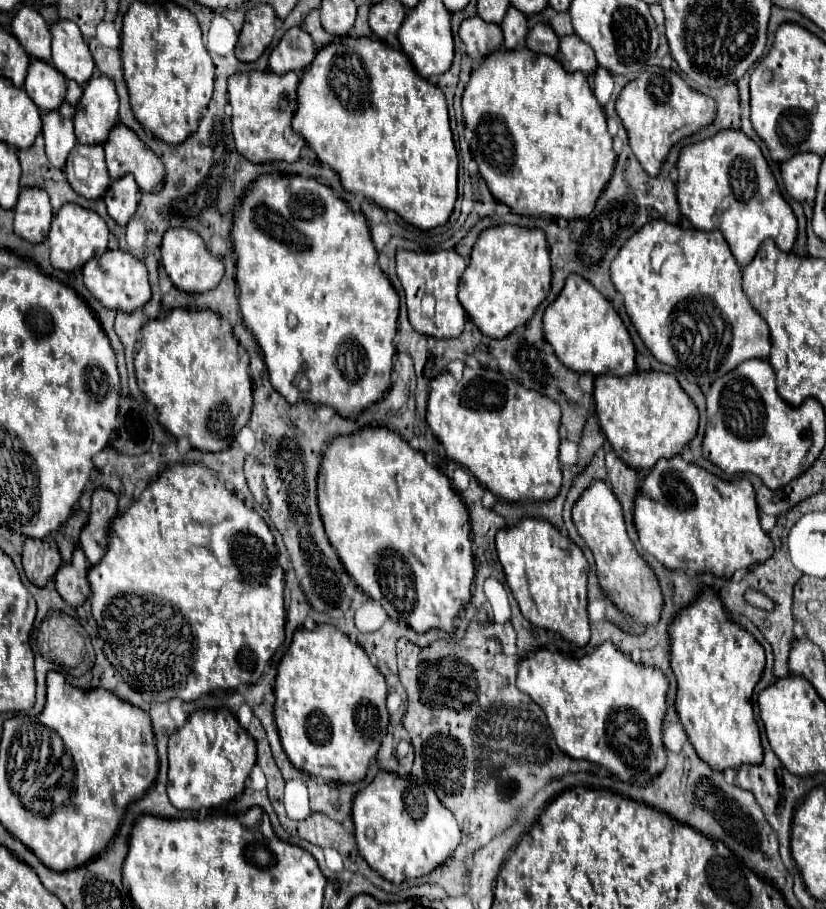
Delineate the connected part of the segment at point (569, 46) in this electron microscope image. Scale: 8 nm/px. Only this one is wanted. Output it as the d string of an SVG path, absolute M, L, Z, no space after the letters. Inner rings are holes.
M576 34L560 38L560 58L564 60L568 72L580 70L588 74L598 68L594 50L590 50L590 46L586 46L586 42L582 42Z

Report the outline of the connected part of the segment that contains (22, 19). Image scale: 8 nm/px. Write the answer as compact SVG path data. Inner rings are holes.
M28 6L20 8L18 14L12 18L10 28L30 56L50 62L50 32L40 12Z

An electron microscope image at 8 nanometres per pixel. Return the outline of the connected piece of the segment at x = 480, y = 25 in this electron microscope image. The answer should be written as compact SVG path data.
M478 16L466 18L460 24L458 36L466 46L466 54L474 62L480 62L488 52L498 50L502 46L502 30L500 30L500 26L484 22Z

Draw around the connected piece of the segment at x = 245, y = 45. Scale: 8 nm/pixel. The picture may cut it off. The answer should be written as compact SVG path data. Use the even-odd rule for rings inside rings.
M258 4L246 12L246 20L236 44L238 60L254 62L260 58L276 34L276 20L278 16L270 4Z

